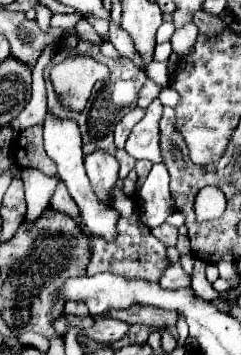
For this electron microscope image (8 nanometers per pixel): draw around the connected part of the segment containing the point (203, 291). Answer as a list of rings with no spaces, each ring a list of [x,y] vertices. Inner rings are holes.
[[[196,260],[194,262],[194,272],[192,272],[192,288],[196,290],[196,294],[202,298],[202,300],[214,300],[214,298],[224,298],[224,294],[218,294],[212,284],[206,280],[204,276],[204,264],[202,260]]]

